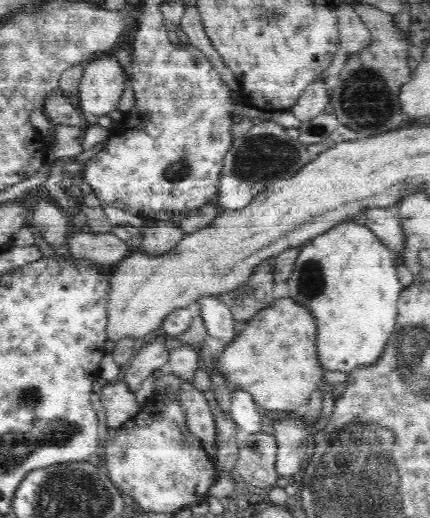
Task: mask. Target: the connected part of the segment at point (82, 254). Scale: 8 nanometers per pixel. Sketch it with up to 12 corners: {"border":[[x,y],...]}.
{"border":[[78,232],[68,238],[74,259],[116,265],[128,246],[116,234]]}

